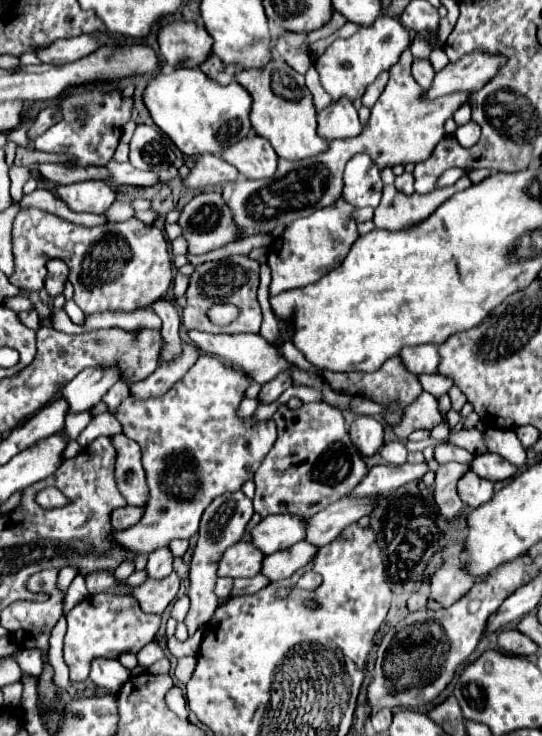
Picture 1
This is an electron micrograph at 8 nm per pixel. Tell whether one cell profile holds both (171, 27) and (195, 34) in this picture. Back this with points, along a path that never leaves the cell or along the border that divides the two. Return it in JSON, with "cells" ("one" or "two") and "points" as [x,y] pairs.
{"cells":"one","points":[[183,31]]}

